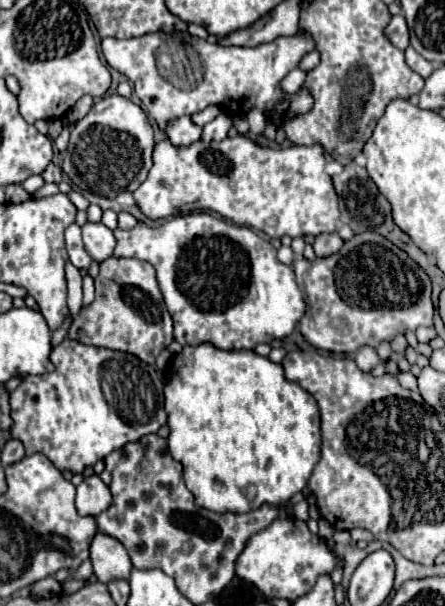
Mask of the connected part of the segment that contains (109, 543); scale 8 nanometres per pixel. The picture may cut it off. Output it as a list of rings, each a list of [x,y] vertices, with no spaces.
[[[95,534],[91,542],[91,562],[93,570],[99,582],[107,584],[113,580],[127,580],[131,574],[131,558],[127,550],[117,542],[115,538],[109,538],[105,534]]]

